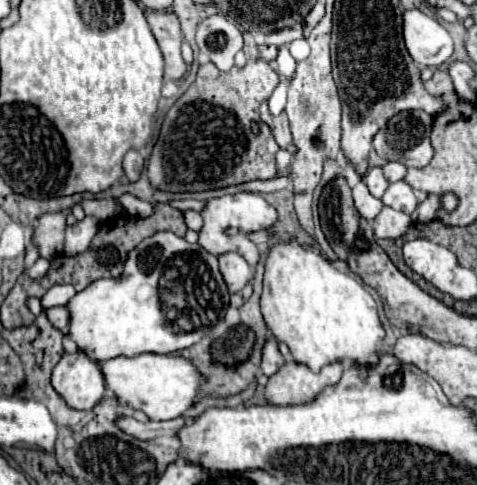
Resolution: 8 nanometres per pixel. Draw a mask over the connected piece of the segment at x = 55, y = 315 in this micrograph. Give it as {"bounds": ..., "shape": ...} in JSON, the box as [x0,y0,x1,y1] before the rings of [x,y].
{"bounds":[46,306,70,332],"shape":[[[62,306],[62,308],[48,308],[46,310],[48,320],[62,332],[68,332],[68,324],[70,324],[70,312]]]}

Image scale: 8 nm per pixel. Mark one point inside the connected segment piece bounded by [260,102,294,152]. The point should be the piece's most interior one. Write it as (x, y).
(278, 124)

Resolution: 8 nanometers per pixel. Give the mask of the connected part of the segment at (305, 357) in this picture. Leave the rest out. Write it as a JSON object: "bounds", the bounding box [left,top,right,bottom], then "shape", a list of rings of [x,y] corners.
{"bounds":[260,242,384,374],"shape":[[[278,242],[270,248],[264,264],[264,288],[260,298],[262,316],[266,326],[272,330],[278,342],[284,342],[290,348],[290,354],[296,362],[306,364],[312,372],[318,372],[322,366],[336,360],[354,360],[362,366],[362,374],[378,362],[380,342],[384,338],[384,328],[380,326],[376,302],[370,292],[360,284],[352,274],[336,270],[322,254],[306,248],[300,242]]]}

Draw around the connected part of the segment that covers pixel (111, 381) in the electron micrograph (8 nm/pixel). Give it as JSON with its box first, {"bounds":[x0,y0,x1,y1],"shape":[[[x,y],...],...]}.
{"bounds":[102,354,206,420],"shape":[[[140,354],[134,358],[114,358],[102,364],[106,374],[106,386],[116,394],[120,406],[138,408],[148,414],[150,420],[174,420],[180,418],[200,394],[200,386],[206,380],[192,360],[176,354]]]}

